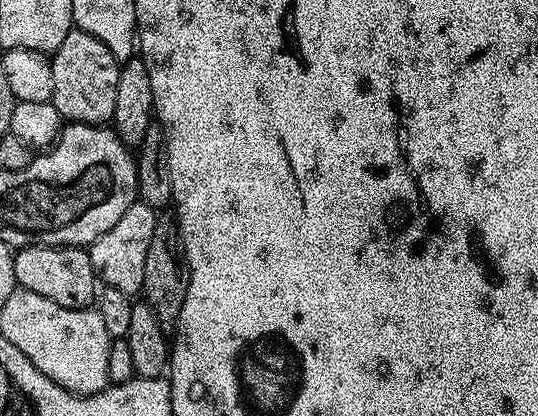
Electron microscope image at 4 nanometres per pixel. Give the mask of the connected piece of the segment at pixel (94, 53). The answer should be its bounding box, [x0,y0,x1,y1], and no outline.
[50,28,121,126]

